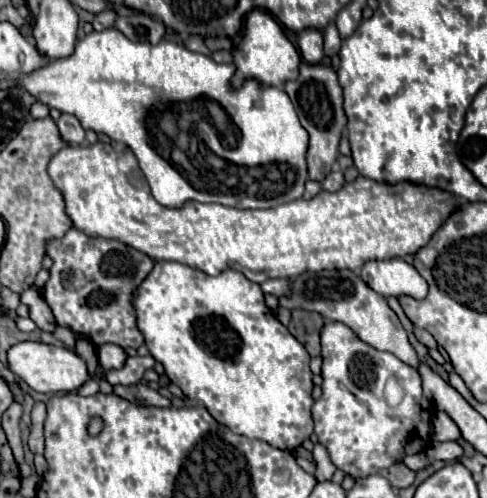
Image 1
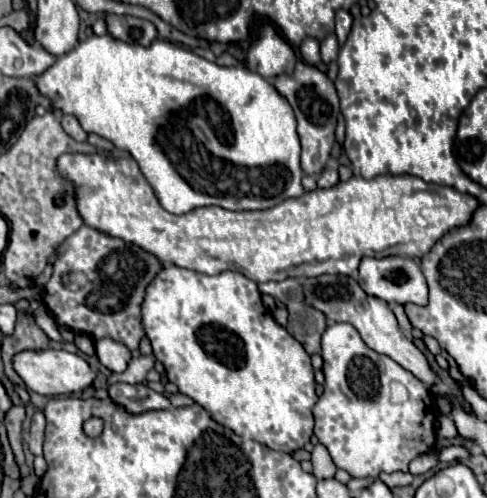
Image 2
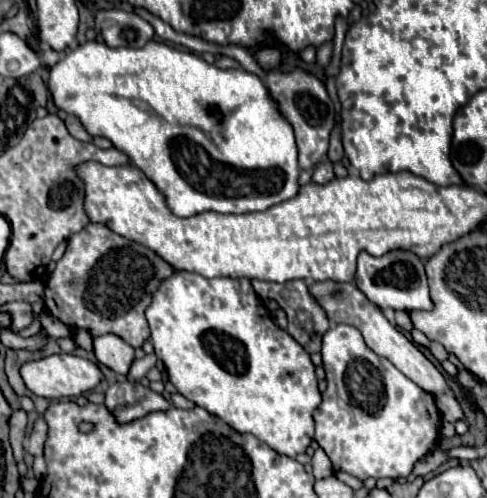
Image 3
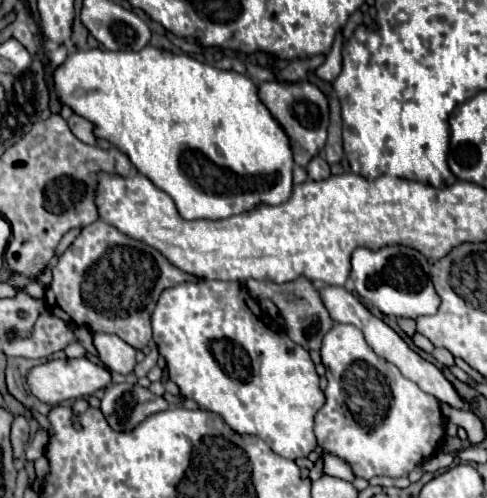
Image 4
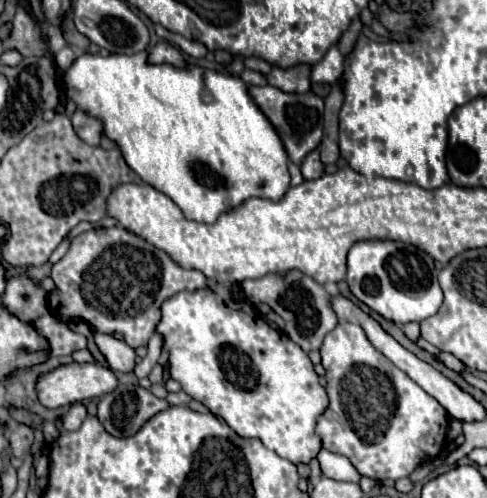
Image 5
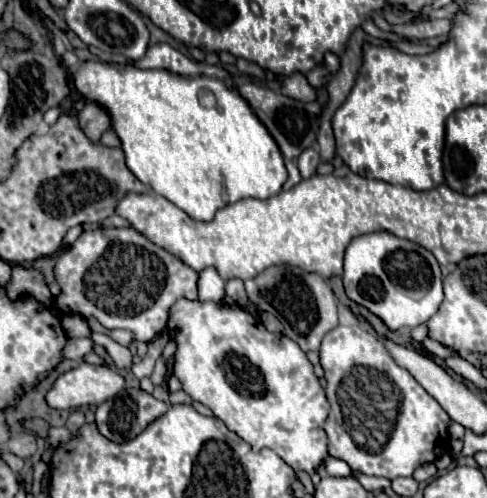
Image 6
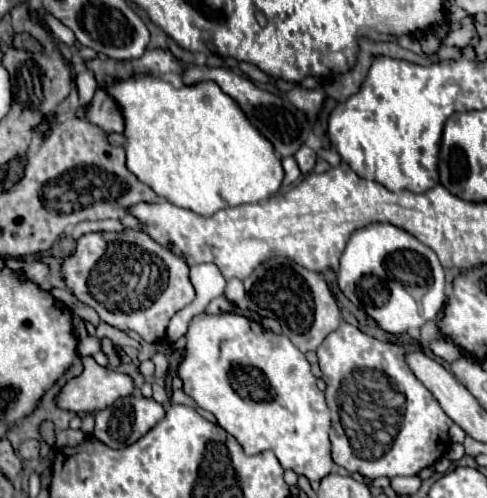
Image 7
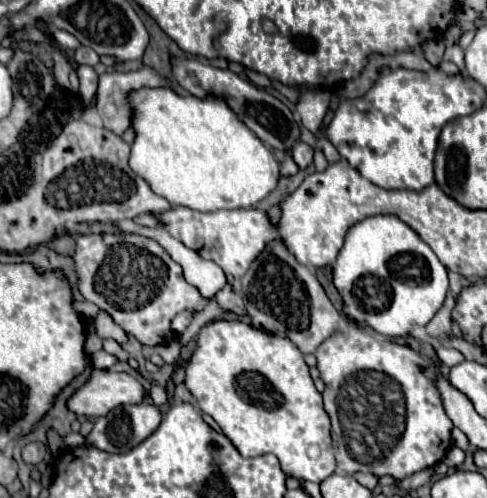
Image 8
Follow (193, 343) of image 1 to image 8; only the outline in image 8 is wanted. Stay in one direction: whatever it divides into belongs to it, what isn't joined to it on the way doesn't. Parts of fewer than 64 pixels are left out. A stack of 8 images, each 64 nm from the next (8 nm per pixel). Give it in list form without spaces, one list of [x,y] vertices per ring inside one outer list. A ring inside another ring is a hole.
[[[216,320],[198,330],[196,348],[186,364],[184,384],[202,412],[210,414],[242,456],[274,454],[286,474],[298,480],[322,482],[336,470],[330,438],[330,418],[322,406],[322,394],[310,378],[302,352],[284,336],[258,330],[242,320]]]

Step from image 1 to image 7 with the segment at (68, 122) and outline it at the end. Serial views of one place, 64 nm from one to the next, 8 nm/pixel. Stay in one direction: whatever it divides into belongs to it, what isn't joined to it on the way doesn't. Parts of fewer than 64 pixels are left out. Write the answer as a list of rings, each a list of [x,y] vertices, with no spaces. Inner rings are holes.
[[[96,90],[92,102],[86,110],[86,118],[88,118],[88,122],[96,124],[104,132],[122,132],[124,130],[124,120],[122,120],[120,108],[102,90]]]

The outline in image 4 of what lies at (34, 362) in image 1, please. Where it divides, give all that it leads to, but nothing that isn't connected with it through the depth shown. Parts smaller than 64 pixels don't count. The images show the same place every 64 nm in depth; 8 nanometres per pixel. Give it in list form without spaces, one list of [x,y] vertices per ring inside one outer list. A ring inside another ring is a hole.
[[[66,358],[66,360],[50,360],[46,364],[30,368],[26,374],[26,380],[28,380],[30,392],[38,400],[42,400],[50,406],[56,406],[64,400],[76,400],[76,398],[92,396],[96,390],[106,388],[110,384],[110,372],[104,366],[90,362],[88,358]]]

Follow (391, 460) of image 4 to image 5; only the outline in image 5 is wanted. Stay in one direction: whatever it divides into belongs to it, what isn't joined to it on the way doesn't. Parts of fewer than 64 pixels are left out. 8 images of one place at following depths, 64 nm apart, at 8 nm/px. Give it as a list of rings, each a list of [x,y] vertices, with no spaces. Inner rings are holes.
[[[338,324],[332,332],[326,334],[320,354],[322,366],[326,368],[326,392],[330,404],[318,418],[316,434],[320,436],[326,450],[346,456],[360,476],[380,480],[398,480],[410,476],[410,472],[420,466],[422,460],[432,460],[444,450],[448,412],[438,404],[436,398],[428,396],[414,380],[410,380],[388,358],[374,350],[358,324]]]

